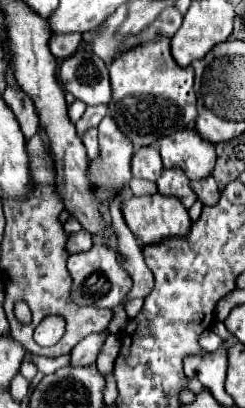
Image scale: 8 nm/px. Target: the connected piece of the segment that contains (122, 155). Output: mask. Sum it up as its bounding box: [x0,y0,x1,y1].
[91,115,133,209]

